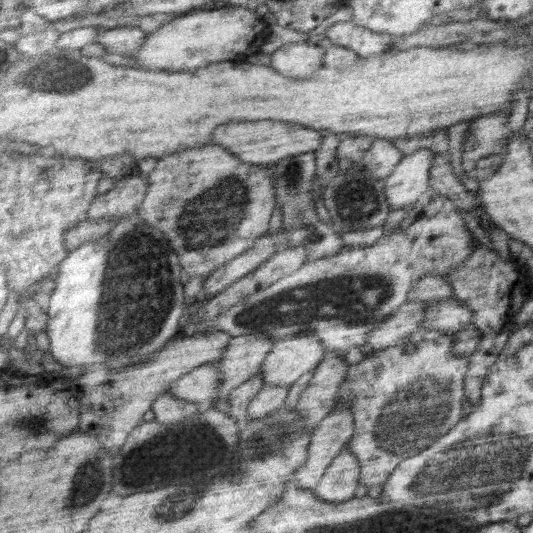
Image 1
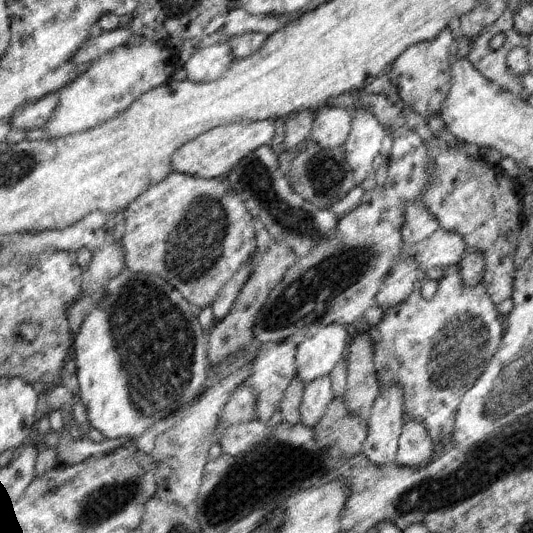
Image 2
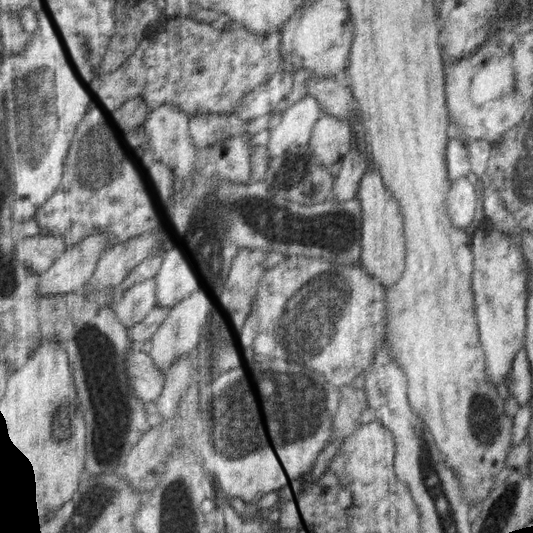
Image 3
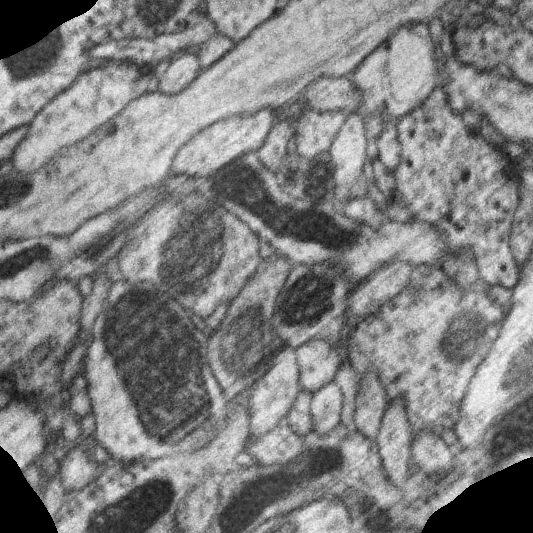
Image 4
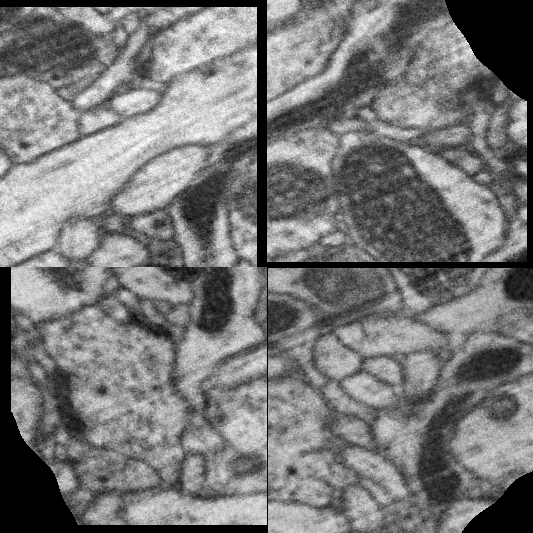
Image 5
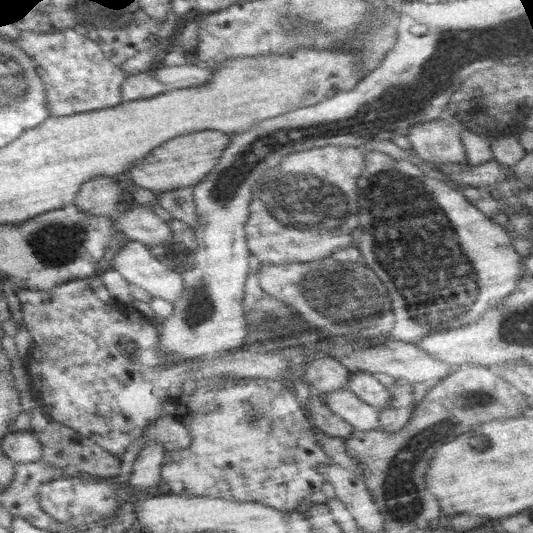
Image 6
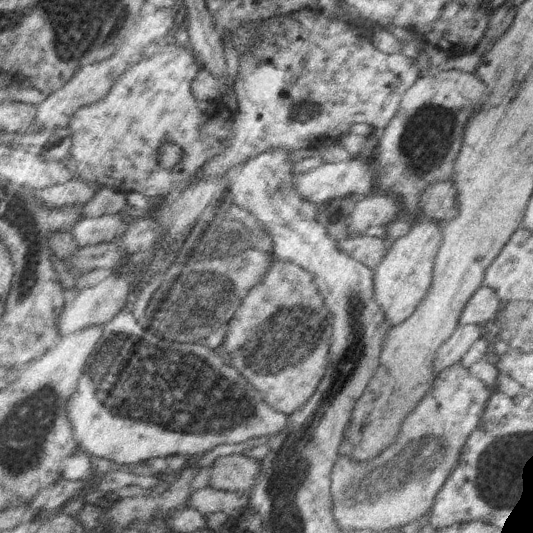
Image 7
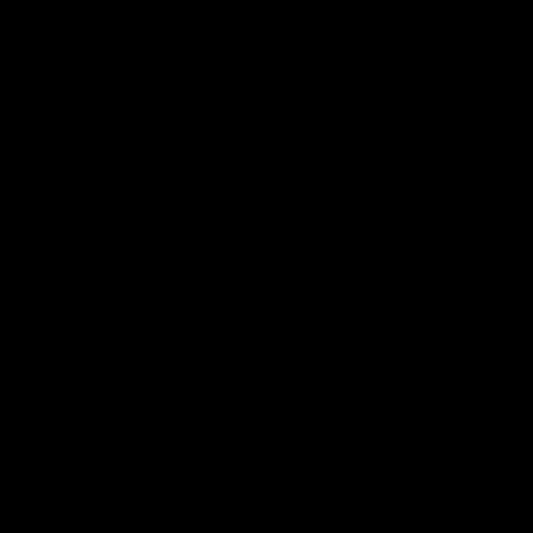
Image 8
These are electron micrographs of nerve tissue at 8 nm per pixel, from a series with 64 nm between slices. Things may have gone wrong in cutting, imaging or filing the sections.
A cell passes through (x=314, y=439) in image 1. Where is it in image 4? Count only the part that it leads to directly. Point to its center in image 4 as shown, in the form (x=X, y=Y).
(x=394, y=438)

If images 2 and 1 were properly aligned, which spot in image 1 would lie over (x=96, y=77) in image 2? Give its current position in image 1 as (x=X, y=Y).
(x=180, y=27)

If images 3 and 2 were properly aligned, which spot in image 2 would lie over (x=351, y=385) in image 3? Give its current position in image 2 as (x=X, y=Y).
(x=117, y=254)

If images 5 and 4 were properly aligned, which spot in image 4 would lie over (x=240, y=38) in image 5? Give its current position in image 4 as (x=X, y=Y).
(x=67, y=140)

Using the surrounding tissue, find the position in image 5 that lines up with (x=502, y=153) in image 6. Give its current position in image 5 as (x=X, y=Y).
(x=473, y=110)

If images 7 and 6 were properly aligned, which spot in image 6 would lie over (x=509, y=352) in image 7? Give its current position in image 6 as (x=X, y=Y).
(x=159, y=34)

